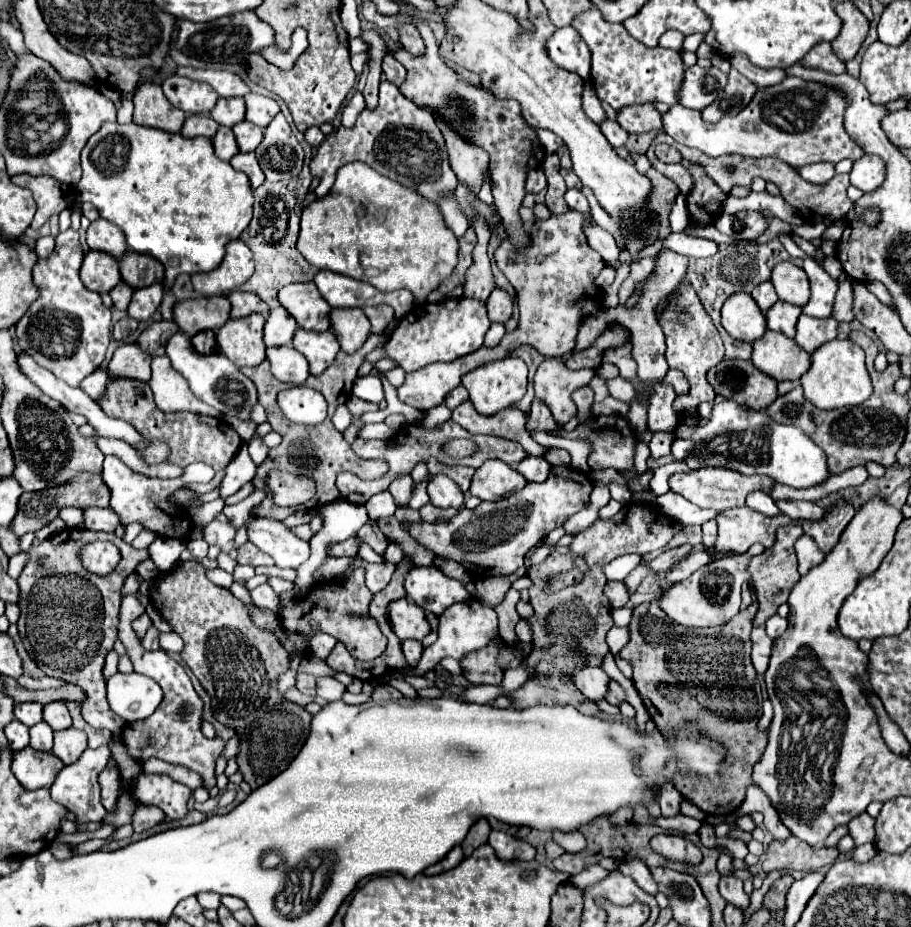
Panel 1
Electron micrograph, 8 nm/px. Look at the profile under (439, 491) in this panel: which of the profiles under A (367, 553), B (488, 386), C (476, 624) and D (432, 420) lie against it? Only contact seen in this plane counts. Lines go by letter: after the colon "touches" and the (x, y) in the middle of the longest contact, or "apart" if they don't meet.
A: apart
B: apart
C: apart
D: apart

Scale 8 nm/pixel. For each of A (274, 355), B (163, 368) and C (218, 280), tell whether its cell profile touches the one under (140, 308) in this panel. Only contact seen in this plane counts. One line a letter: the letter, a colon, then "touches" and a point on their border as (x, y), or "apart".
A: apart
B: apart
C: apart

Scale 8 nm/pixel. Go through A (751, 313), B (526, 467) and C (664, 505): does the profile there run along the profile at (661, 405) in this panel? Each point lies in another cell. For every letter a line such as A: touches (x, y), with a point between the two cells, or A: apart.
A: apart
B: apart
C: apart

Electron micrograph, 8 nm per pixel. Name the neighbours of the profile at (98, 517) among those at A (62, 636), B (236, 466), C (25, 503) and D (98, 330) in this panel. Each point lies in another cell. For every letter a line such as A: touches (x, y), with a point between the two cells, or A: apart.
A: touches (92, 529)
B: apart
C: touches (96, 507)
D: apart

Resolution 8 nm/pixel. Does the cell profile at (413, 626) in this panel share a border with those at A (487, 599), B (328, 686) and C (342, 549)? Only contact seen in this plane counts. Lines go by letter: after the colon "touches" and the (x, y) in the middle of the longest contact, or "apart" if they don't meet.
A: apart
B: apart
C: apart

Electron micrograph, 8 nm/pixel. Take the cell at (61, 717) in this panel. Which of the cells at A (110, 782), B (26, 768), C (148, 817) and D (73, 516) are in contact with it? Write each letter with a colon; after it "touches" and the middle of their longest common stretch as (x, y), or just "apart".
A: apart
B: apart
C: apart
D: apart

